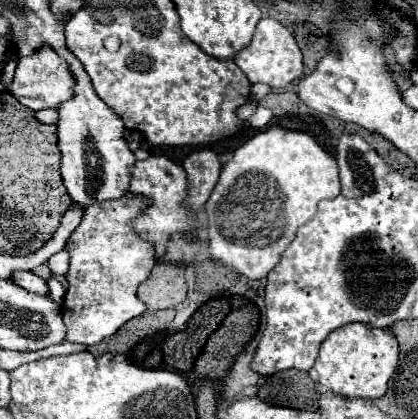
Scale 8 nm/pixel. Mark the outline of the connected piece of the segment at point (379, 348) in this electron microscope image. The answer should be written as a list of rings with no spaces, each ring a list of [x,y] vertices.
[[[350,323],[332,331],[320,345],[320,355],[314,369],[318,371],[318,383],[330,391],[354,399],[378,399],[386,393],[388,381],[398,363],[398,341],[386,329],[368,327],[364,323]]]

